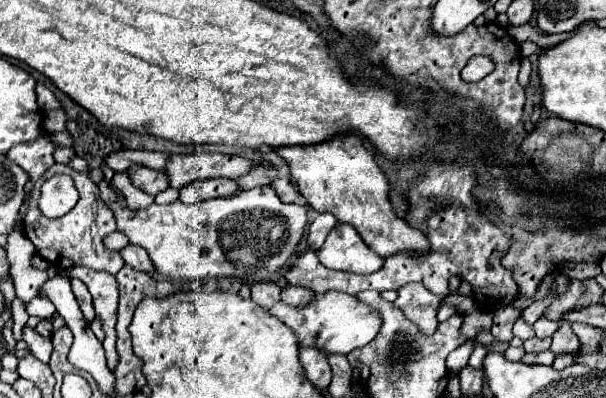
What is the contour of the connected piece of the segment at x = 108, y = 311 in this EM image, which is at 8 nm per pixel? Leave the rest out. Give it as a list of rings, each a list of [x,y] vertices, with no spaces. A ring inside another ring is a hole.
[[[70,267],[68,277],[78,277],[82,283],[86,283],[86,287],[90,289],[92,297],[94,297],[94,309],[96,315],[102,319],[102,329],[106,333],[104,339],[104,351],[106,351],[106,363],[108,369],[114,371],[116,363],[118,363],[118,355],[116,355],[116,309],[118,309],[118,283],[114,275],[108,273],[100,273],[100,271],[92,271],[88,267]]]

